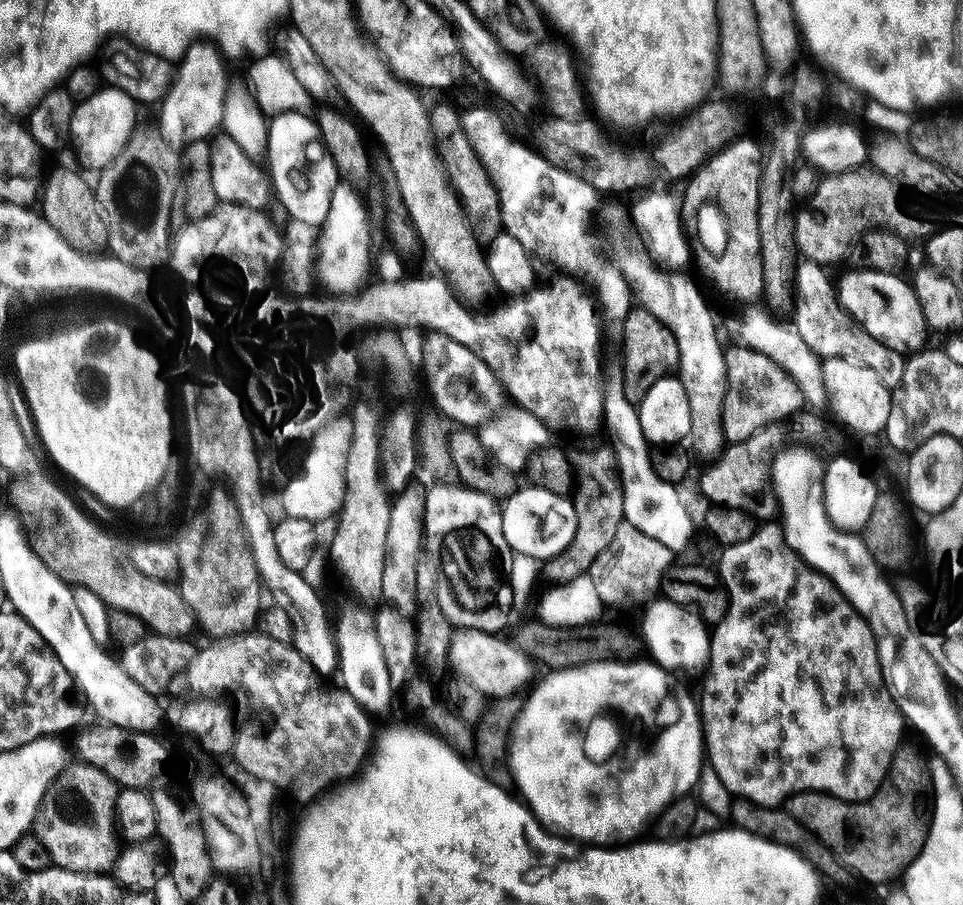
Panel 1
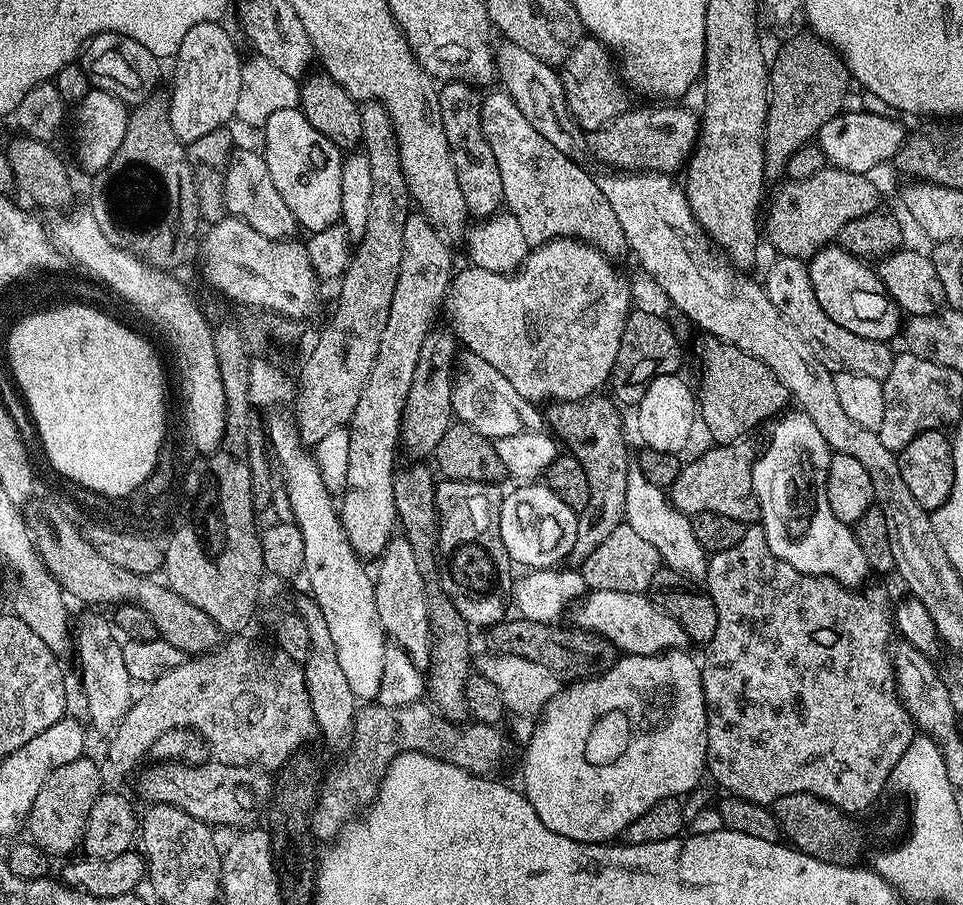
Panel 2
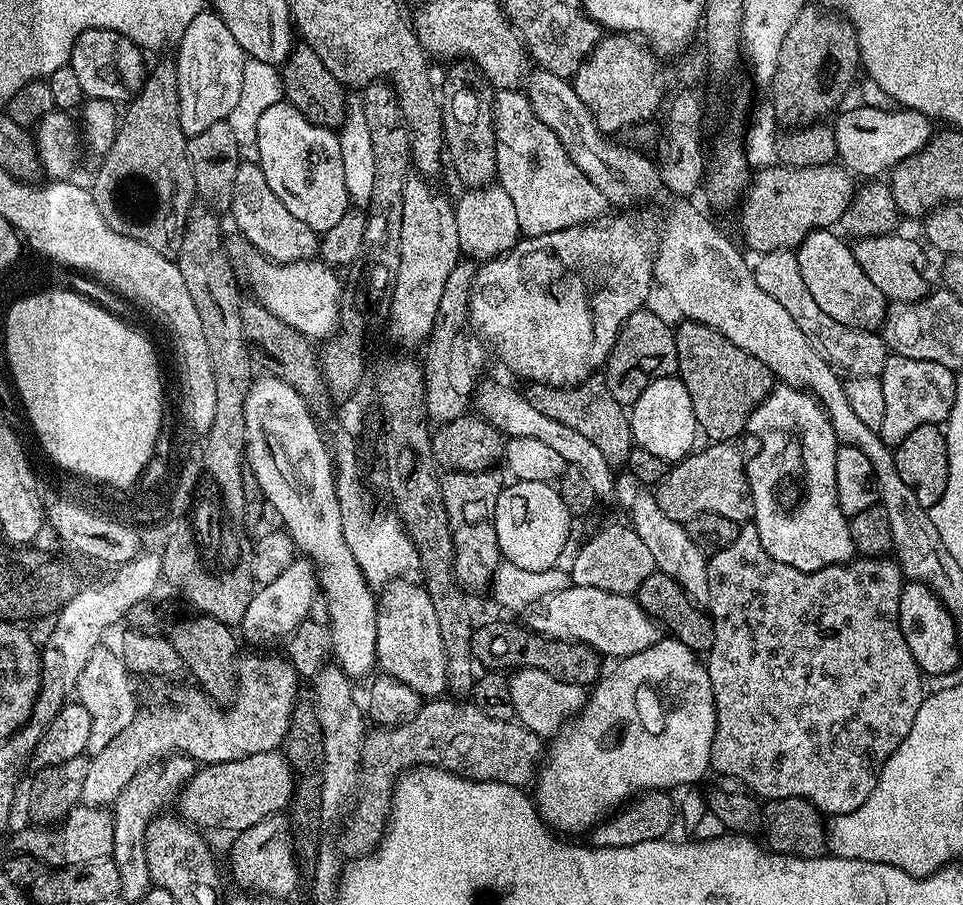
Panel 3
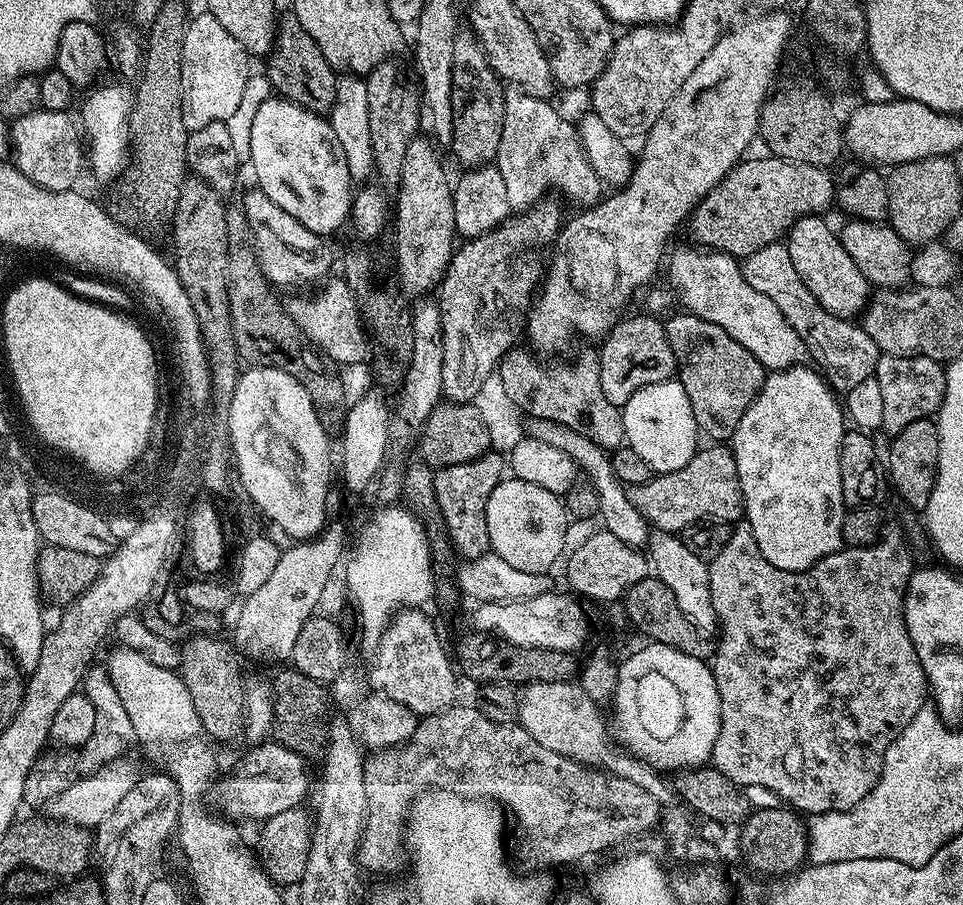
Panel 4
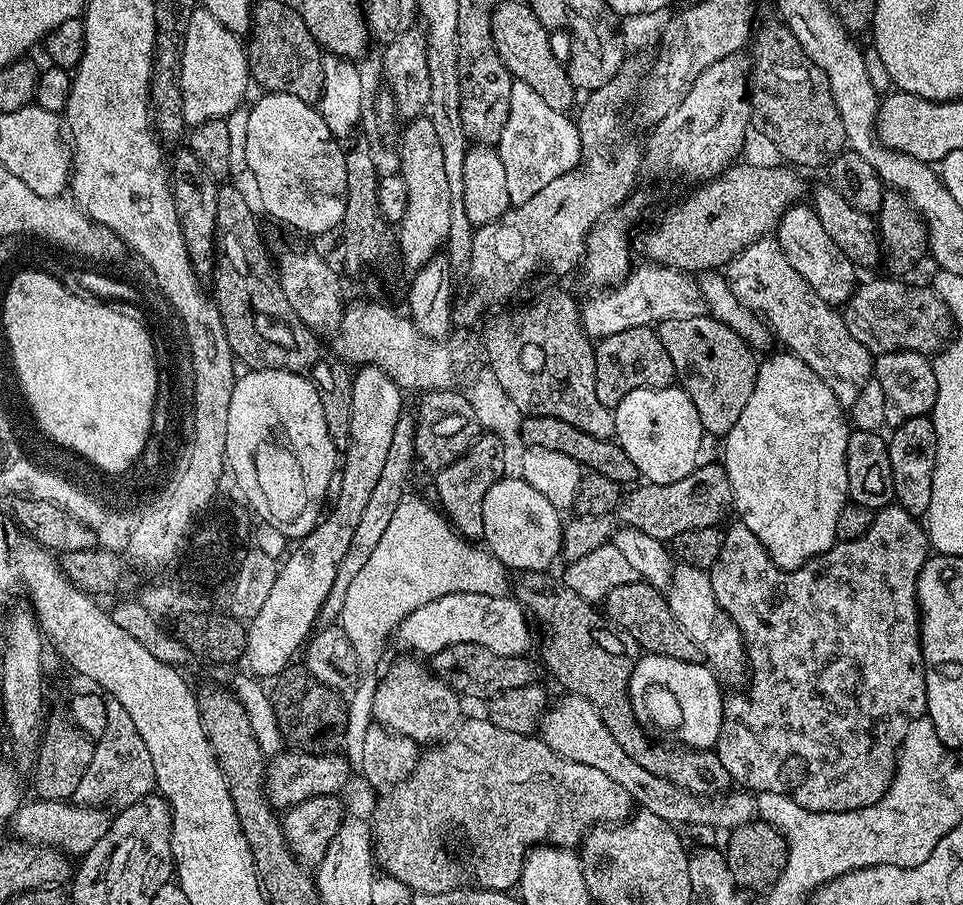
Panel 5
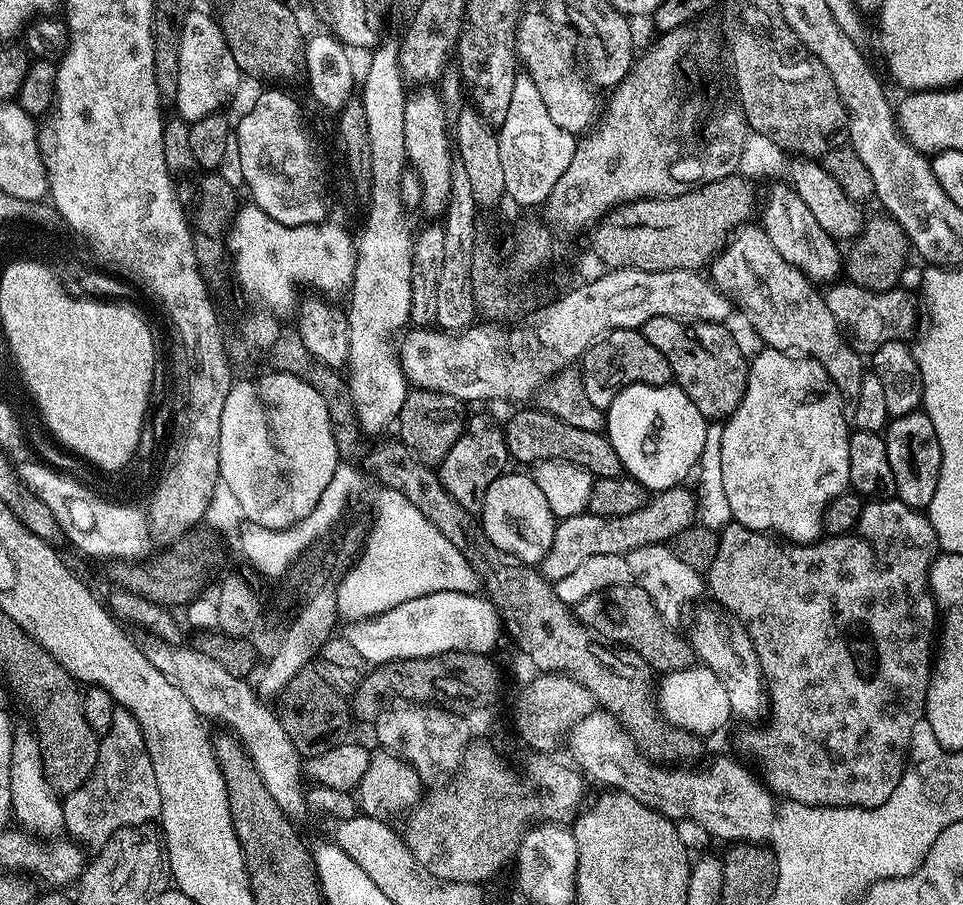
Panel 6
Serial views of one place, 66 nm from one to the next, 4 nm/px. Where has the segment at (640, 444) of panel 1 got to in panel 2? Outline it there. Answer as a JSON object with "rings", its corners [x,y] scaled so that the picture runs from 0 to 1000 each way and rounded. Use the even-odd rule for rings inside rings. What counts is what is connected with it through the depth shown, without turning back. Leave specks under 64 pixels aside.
{"rings":[[[661,515],[653,516],[652,519],[648,572],[669,598],[675,599],[675,603],[683,608],[688,627],[698,628],[717,641],[730,642],[735,629],[736,611],[732,610],[725,594],[721,594],[718,573],[705,566],[698,558],[695,545],[679,537],[679,533],[675,533]]]}

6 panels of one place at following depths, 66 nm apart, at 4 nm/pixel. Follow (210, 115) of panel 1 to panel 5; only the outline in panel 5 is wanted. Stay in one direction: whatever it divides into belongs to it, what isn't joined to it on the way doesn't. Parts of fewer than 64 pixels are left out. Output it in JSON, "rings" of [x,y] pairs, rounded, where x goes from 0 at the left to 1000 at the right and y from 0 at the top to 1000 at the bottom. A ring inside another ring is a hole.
{"rings":[[[204,8],[197,15],[197,29],[193,29],[193,46],[189,55],[187,98],[192,138],[234,131],[254,114],[253,101],[258,93],[258,59],[250,41],[237,33],[214,10]]]}

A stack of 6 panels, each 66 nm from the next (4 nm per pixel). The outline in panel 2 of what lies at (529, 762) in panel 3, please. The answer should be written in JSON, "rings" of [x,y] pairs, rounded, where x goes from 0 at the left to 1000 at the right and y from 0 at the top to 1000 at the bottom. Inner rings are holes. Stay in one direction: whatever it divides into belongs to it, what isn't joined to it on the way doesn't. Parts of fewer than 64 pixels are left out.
{"rings":[[[391,776],[379,778],[382,779],[379,782],[377,779],[370,788],[370,801],[366,803],[363,830],[359,835],[361,841],[354,849],[349,849],[346,853],[342,852],[332,869],[332,881],[328,887],[328,894],[324,896],[324,923],[329,929],[348,929],[362,907],[386,892],[395,866],[403,854],[403,848],[406,846],[409,836],[414,835],[417,831],[437,831],[443,835],[454,835],[457,840],[466,840],[471,846],[495,855],[514,854],[511,852],[522,842],[523,834],[528,831],[528,818],[518,809],[520,806],[516,801],[464,796],[444,776],[420,779],[416,782],[399,782]]]}

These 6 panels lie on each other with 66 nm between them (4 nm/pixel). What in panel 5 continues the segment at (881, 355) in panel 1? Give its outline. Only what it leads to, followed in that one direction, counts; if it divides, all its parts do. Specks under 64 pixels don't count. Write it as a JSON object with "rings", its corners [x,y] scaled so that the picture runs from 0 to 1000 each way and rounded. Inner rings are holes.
{"rings":[[[794,263],[775,272],[775,276],[756,288],[750,304],[761,325],[802,364],[818,383],[815,386],[848,411],[858,427],[866,431],[866,440],[870,440],[873,449],[884,453],[895,427],[907,419],[907,390],[879,365],[875,348],[865,337],[854,334],[841,320],[837,307],[820,294],[816,281],[812,281],[810,266]]]}

